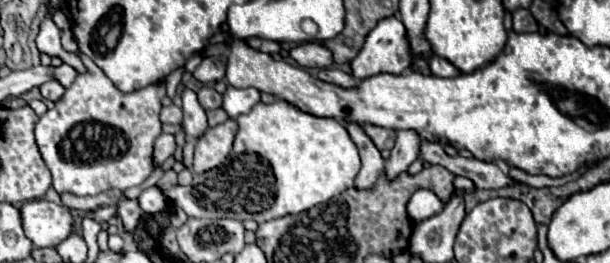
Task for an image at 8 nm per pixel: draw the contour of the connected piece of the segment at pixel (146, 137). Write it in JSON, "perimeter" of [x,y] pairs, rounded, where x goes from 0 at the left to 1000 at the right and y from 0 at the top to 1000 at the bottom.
{"perimeter":[[[134,198],[128,213],[141,243],[144,274],[131,281],[121,319],[108,335],[102,380],[92,380],[89,403],[59,471],[59,548],[75,631],[85,654],[85,707],[95,738],[115,730],[125,745],[154,745],[184,715],[207,722],[230,707],[252,646],[249,578],[252,532],[266,510],[266,464],[259,433],[266,411],[262,380],[272,365],[269,312],[256,312],[230,335],[226,350],[203,357],[187,335],[184,304],[144,213],[134,213]]]}

